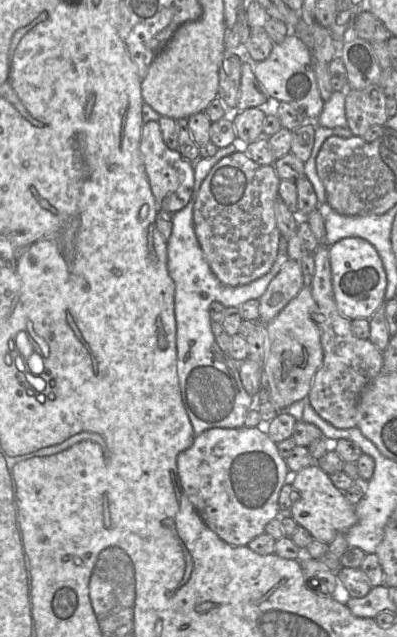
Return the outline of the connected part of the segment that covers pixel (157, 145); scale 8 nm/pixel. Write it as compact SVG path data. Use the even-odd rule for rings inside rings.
M149 121L142 127L140 151L143 156L147 178L157 203L159 211L166 211L171 214L183 209L191 198L194 187L194 167L192 162L184 159L179 151L171 150L165 144L158 121Z

